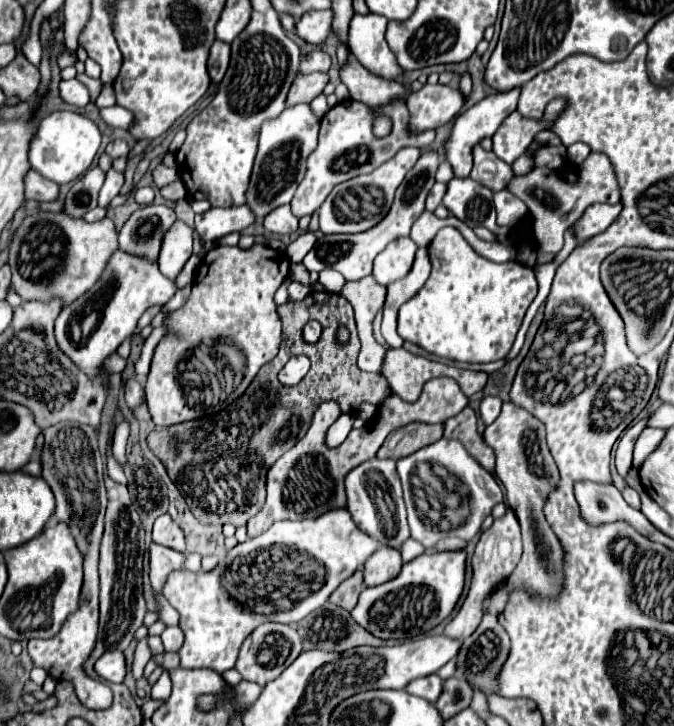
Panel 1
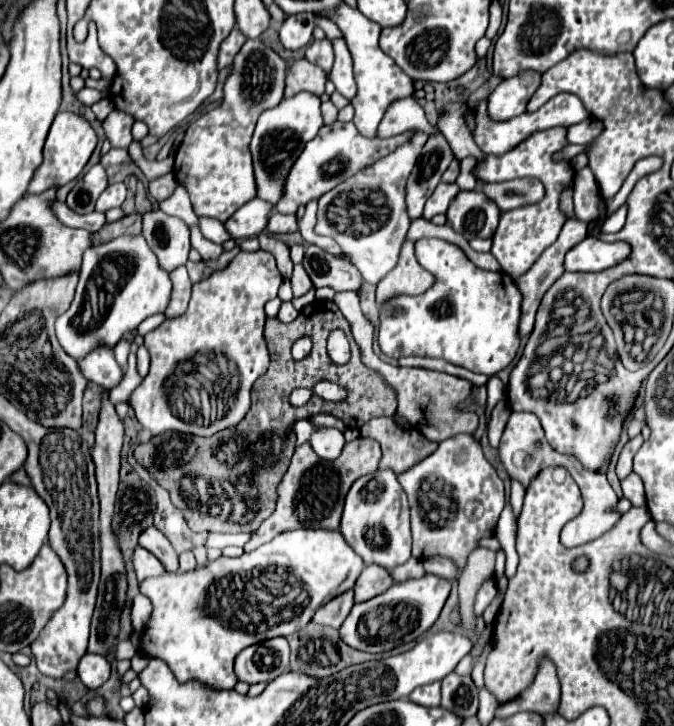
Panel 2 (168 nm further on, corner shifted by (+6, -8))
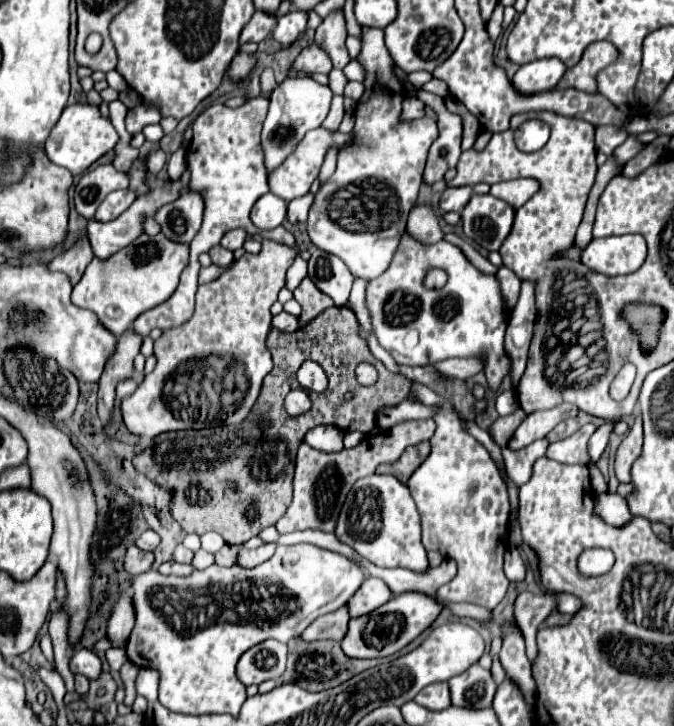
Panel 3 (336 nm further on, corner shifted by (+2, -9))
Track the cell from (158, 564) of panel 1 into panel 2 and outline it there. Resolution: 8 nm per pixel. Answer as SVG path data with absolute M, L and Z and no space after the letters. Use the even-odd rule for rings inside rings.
M140 546L134 550L132 562L134 562L134 572L136 572L136 576L138 576L140 582L144 578L148 578L148 576L158 576L158 574L164 574L166 572L164 566L156 560L154 554L150 554L148 550L144 550Z

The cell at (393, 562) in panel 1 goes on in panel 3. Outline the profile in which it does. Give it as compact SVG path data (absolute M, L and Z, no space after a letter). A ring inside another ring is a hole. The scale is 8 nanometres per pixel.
M366 579L362 583L362 587L356 591L356 595L350 599L348 603L348 611L350 617L360 617L360 615L368 615L372 613L376 607L384 605L388 599L392 597L388 585L382 579Z

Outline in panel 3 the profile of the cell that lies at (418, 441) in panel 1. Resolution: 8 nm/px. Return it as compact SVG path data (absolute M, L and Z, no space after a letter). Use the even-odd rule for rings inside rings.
M422 441L420 445L408 447L396 463L380 465L376 469L376 473L388 473L388 475L398 477L402 483L406 483L410 479L410 475L416 471L416 467L420 467L422 461L428 457L428 453L430 453L430 443Z

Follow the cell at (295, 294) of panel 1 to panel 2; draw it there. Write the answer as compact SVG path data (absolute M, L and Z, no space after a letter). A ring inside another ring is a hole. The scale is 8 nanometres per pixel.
M282 302L280 312L278 312L278 320L280 322L292 322L292 320L296 320L296 316L298 316L298 310L292 306L292 302Z

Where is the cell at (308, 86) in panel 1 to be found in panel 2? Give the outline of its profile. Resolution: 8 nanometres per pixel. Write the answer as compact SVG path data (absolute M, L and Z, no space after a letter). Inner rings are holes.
M306 58L296 60L288 72L286 72L286 96L296 94L298 90L310 90L312 94L324 94L324 84L326 84L326 72L308 62Z

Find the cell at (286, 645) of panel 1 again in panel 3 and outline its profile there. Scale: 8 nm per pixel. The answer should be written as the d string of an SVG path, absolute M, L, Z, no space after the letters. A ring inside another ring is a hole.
M268 639L250 647L246 655L238 661L236 675L244 685L260 685L268 679L278 679L286 669L286 655L288 649L284 643Z

